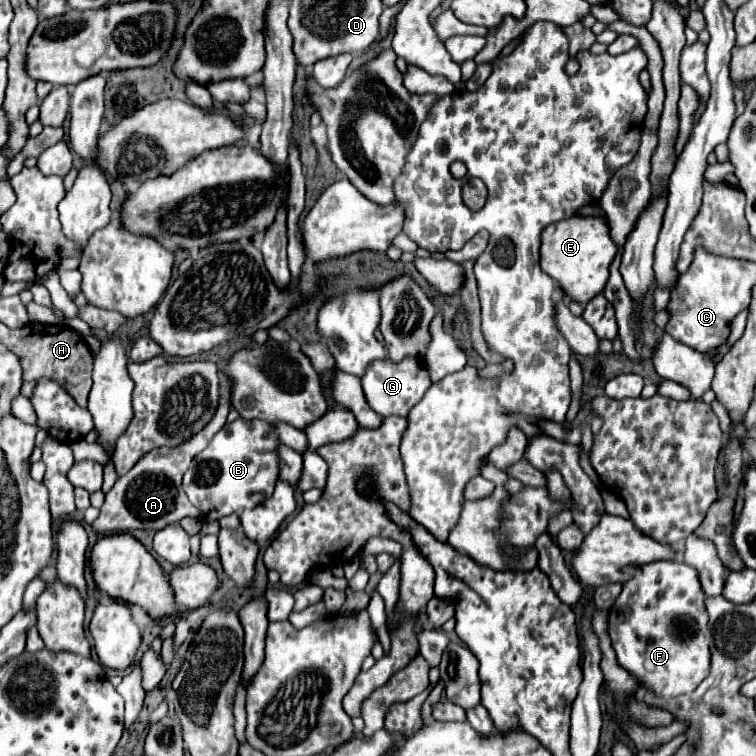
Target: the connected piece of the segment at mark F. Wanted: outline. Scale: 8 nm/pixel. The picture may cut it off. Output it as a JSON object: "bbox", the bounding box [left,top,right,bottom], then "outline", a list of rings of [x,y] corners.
{"bbox":[608,560,710,698],"outline":[[[678,560],[626,566],[630,576],[608,614],[608,634],[618,664],[658,698],[690,694],[710,672],[708,614],[698,570]]]}

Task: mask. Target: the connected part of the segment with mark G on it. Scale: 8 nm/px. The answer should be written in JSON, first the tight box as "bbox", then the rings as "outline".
{"bbox":[362,358,432,416],"outline":[[[388,358],[382,362],[374,362],[362,378],[362,390],[368,406],[382,416],[406,416],[414,402],[418,402],[426,394],[430,384],[432,380],[428,370],[416,358],[406,358],[398,366],[388,362]]]}

